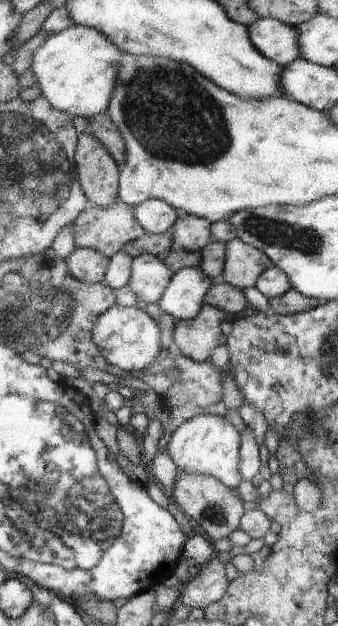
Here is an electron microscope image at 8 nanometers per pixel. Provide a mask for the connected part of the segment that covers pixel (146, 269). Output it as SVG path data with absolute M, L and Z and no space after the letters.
M145 253L136 259L134 278L129 286L138 300L154 304L164 299L174 276L176 272L166 264L165 258Z

